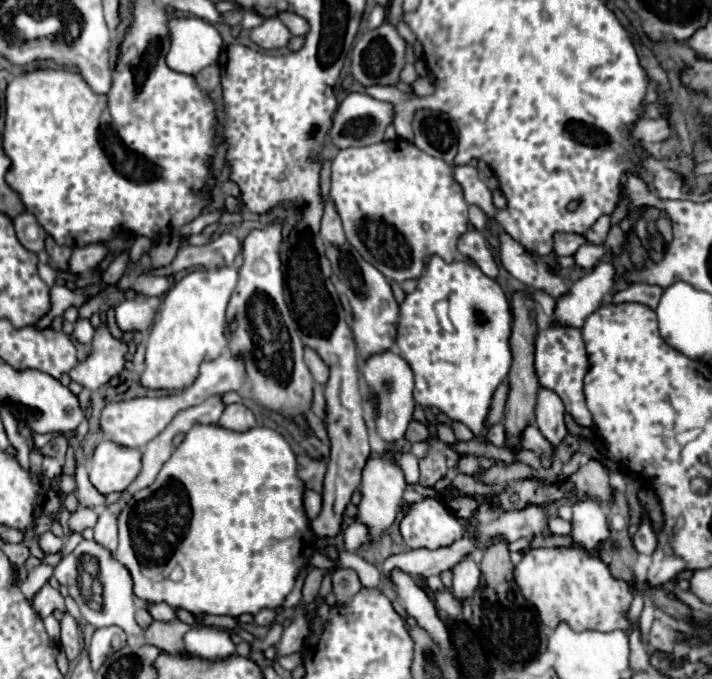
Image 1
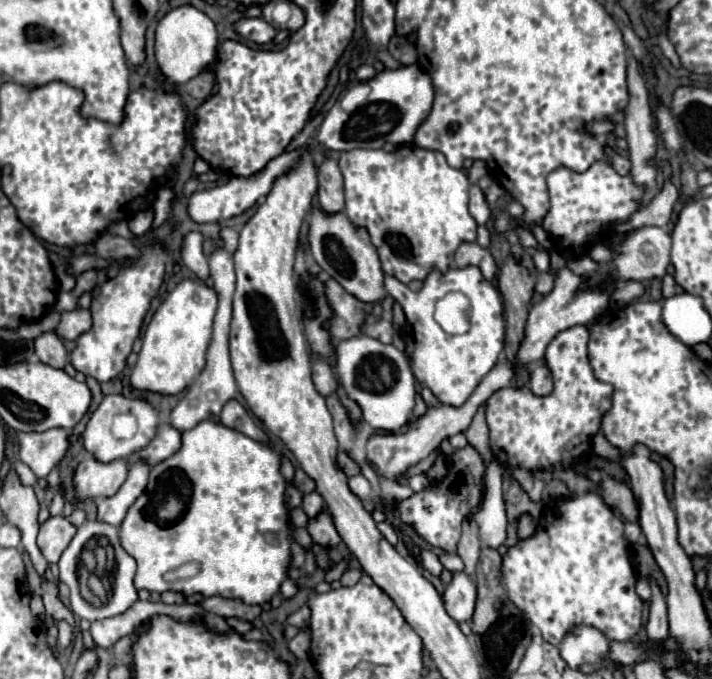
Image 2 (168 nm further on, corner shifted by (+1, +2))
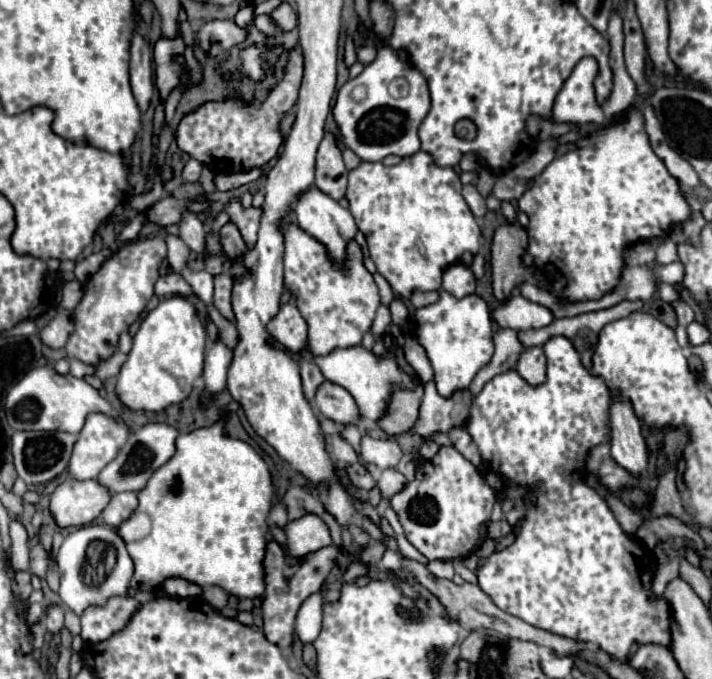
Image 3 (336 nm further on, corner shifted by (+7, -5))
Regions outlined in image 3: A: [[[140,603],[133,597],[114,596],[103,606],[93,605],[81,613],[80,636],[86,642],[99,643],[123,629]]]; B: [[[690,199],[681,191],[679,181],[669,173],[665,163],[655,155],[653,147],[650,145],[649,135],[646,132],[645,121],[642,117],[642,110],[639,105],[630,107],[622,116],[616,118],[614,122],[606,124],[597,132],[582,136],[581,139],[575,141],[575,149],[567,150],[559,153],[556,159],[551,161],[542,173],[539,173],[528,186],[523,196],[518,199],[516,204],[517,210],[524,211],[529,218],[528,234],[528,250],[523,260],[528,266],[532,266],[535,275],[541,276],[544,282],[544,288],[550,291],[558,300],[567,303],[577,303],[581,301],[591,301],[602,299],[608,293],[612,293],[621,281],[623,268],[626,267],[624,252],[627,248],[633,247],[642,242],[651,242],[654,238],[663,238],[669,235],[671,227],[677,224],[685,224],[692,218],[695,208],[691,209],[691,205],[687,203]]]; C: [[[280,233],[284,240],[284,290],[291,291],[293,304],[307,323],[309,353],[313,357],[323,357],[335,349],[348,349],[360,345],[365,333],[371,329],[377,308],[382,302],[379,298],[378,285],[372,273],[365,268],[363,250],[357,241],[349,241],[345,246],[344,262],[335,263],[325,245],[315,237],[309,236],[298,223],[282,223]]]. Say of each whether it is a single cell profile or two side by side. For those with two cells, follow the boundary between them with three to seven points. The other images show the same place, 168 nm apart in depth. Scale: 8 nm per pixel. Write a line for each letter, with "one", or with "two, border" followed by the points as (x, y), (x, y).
A: one
B: one
C: one

